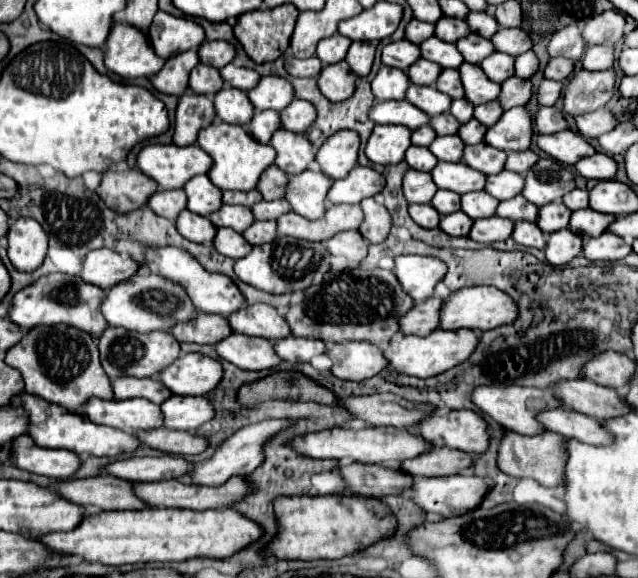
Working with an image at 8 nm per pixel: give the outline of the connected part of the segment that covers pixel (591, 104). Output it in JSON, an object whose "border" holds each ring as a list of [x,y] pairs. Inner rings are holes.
{"border":[[[615,70],[575,72],[563,92],[563,110],[571,116],[579,116],[603,108],[615,92],[615,80]]]}

